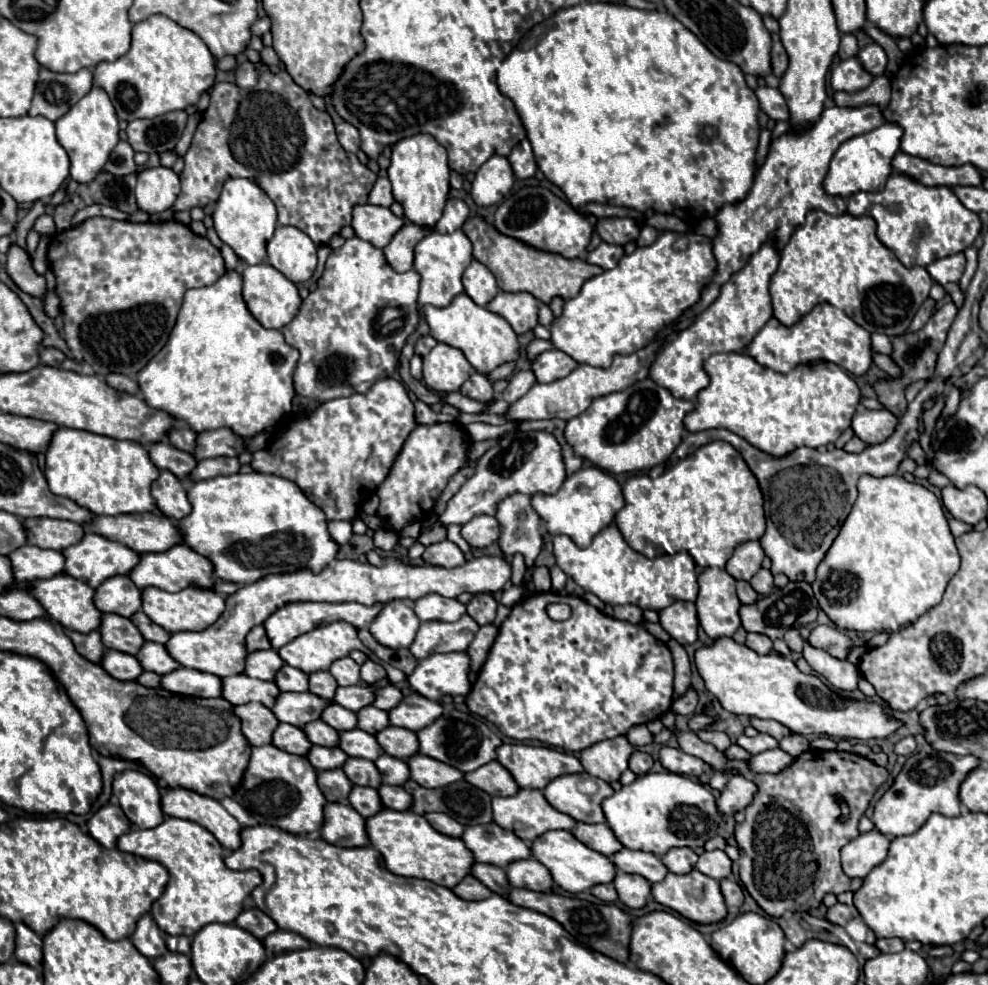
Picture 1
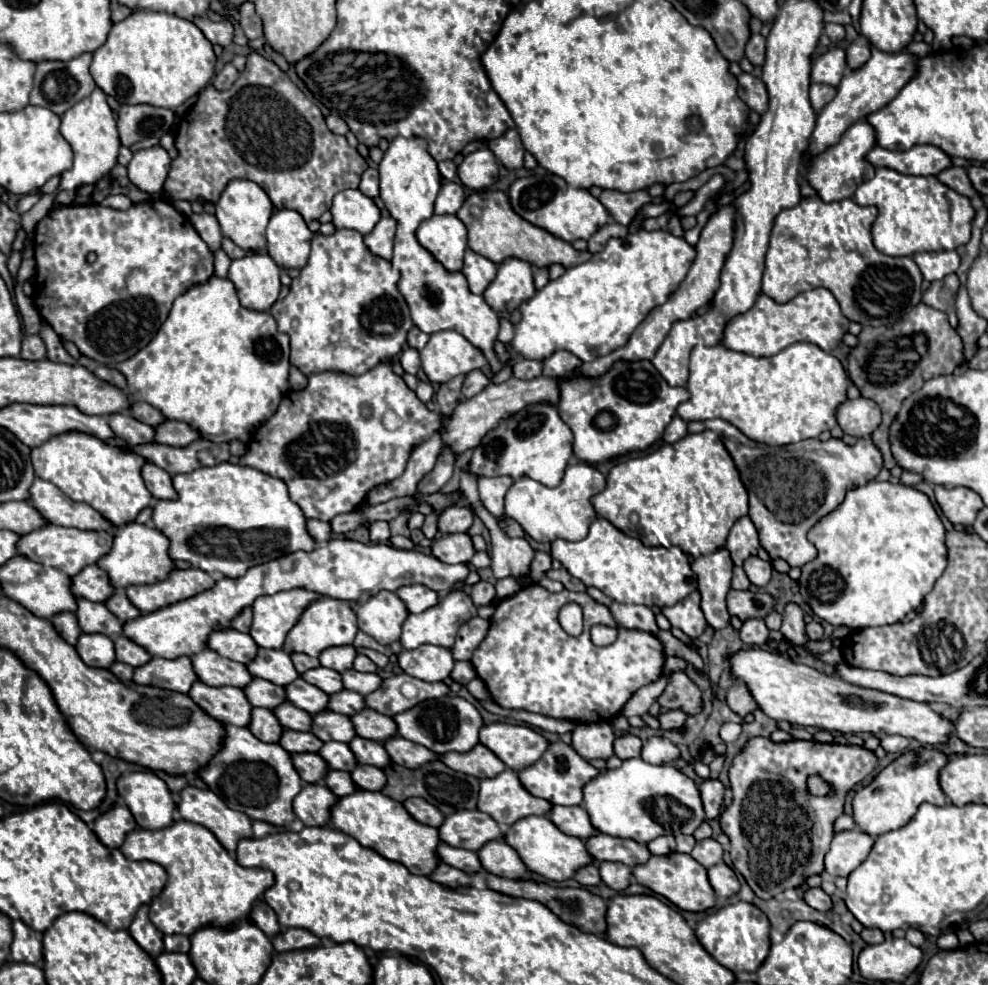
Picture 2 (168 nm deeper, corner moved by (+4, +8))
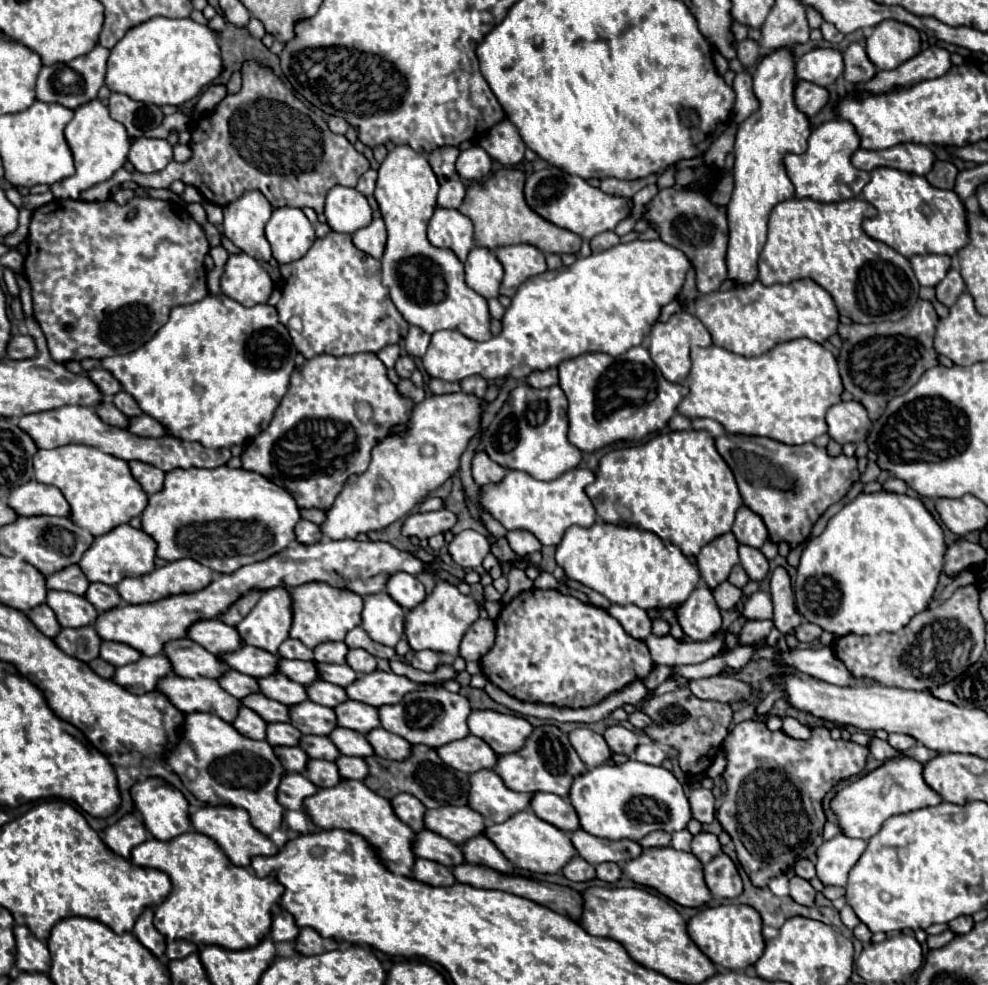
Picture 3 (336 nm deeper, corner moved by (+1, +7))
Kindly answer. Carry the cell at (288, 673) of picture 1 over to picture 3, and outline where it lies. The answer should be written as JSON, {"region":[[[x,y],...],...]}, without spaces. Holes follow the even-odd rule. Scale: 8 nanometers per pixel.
{"region":[[[240,646],[234,652],[222,654],[220,660],[224,664],[228,664],[228,668],[238,670],[238,672],[252,676],[252,678],[264,678],[268,674],[278,672],[276,670],[278,656],[268,654],[266,650],[256,650],[254,646]]]}

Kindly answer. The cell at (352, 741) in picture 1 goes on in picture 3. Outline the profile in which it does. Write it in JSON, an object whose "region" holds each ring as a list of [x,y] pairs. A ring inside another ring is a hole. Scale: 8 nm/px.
{"region":[[[304,700],[300,704],[288,706],[290,722],[302,734],[318,734],[328,736],[336,728],[336,714],[332,708],[320,706],[316,702]]]}

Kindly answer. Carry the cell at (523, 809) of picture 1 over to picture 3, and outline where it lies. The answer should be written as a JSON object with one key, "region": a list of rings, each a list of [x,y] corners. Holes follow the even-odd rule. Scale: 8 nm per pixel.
{"region":[[[484,768],[470,774],[468,806],[488,822],[500,824],[512,814],[526,810],[530,806],[530,794],[508,790],[494,770]]]}

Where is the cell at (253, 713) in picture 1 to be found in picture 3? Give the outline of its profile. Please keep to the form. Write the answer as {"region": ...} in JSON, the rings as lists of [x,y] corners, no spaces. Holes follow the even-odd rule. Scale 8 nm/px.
{"region":[[[168,674],[158,682],[156,690],[186,714],[188,710],[204,710],[226,722],[232,722],[240,708],[240,700],[232,698],[212,678],[180,678]]]}

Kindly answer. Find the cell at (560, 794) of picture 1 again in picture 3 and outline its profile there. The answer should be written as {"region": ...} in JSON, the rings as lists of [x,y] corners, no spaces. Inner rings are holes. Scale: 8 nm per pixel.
{"region":[[[542,724],[542,726],[534,726],[532,734],[526,738],[524,746],[518,752],[498,756],[496,766],[492,770],[514,792],[530,792],[530,794],[532,792],[552,792],[552,794],[566,798],[572,778],[576,774],[582,774],[586,766],[578,758],[576,750],[572,750],[566,732],[562,732],[554,724]]]}

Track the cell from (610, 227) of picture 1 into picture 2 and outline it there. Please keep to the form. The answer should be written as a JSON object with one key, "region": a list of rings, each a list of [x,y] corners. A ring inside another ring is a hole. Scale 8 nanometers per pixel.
{"region":[[[603,191],[599,201],[603,203],[603,207],[609,211],[611,219],[621,223],[621,225],[629,225],[637,211],[651,203],[651,197],[647,191],[637,191],[637,193],[621,193],[621,191]]]}

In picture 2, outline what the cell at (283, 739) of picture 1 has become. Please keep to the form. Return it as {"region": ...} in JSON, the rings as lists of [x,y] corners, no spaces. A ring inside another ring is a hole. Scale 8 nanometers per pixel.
{"region":[[[261,707],[253,709],[253,721],[249,723],[249,729],[255,737],[259,737],[265,743],[279,743],[283,735],[283,725],[275,717],[275,713],[271,709]]]}

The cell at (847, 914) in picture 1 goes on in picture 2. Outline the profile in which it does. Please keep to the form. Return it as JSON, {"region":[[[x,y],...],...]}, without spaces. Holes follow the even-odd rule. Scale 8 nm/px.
{"region":[[[807,889],[805,903],[817,911],[831,911],[831,907],[833,907],[831,897],[823,889]]]}

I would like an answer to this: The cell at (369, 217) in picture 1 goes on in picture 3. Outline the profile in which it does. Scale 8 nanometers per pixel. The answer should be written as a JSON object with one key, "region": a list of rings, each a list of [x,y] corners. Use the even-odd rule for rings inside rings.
{"region":[[[334,186],[326,194],[324,216],[326,224],[334,232],[352,234],[352,230],[368,226],[368,222],[372,220],[372,210],[358,190],[346,186]]]}

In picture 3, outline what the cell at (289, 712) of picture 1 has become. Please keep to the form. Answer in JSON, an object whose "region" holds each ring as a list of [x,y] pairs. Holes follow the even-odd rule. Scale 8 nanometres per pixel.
{"region":[[[226,670],[226,672],[218,678],[218,684],[220,684],[228,694],[232,694],[234,698],[244,698],[244,696],[248,696],[248,694],[258,692],[256,680],[254,680],[252,676],[240,674],[240,672],[236,672],[236,670]]]}

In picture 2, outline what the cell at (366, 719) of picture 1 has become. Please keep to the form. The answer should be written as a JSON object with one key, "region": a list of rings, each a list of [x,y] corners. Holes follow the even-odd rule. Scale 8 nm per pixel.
{"region":[[[341,691],[329,697],[329,709],[347,717],[353,717],[357,713],[361,713],[365,709],[365,697],[361,693],[353,693],[353,691]]]}

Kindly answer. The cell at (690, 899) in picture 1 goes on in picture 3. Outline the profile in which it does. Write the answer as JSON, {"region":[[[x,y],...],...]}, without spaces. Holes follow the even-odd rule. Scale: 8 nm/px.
{"region":[[[672,846],[644,848],[638,858],[634,858],[634,860],[624,864],[622,874],[626,878],[630,878],[632,882],[636,882],[636,884],[642,884],[642,886],[658,890],[660,894],[664,894],[666,898],[670,898],[672,902],[676,902],[680,906],[700,908],[706,902],[710,902],[710,898],[712,898],[708,886],[704,884],[700,860],[692,852],[678,852]]]}

